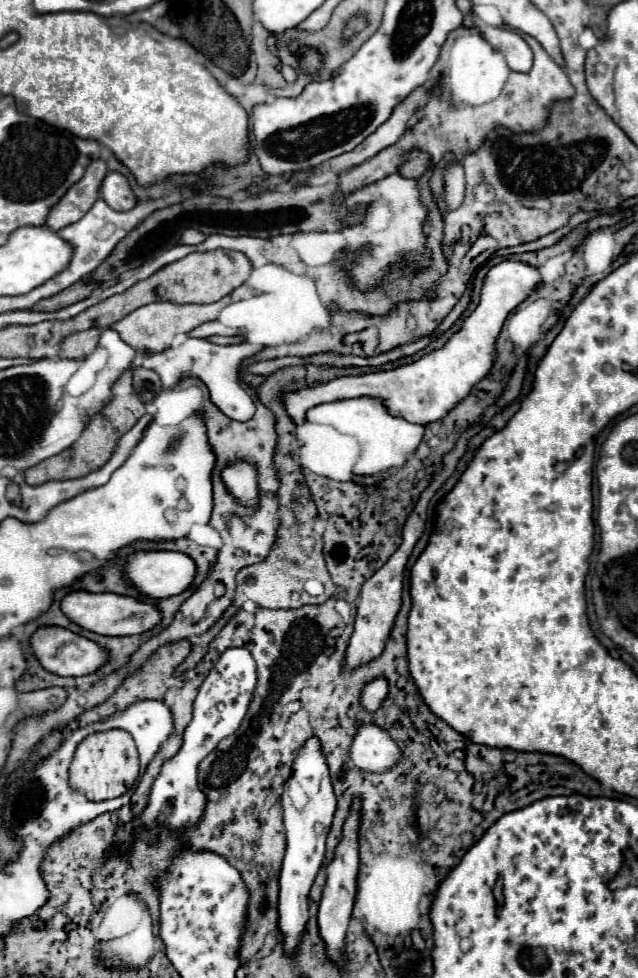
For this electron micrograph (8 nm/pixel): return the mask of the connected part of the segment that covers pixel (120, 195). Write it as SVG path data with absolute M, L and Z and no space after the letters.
M108 173L102 181L102 199L116 211L128 211L138 203L138 197L130 189L128 179L122 173Z

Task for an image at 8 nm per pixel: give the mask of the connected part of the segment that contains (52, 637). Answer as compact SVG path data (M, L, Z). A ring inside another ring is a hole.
M38 627L30 637L30 647L40 665L44 665L44 669L64 677L80 677L94 673L106 661L106 649L64 627Z

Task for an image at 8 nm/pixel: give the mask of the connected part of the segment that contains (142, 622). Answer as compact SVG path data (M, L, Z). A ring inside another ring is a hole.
M70 591L60 601L62 613L82 629L100 633L100 635L136 635L152 629L160 621L160 609L148 603L142 603L134 597L124 597L116 593L88 593L88 591Z

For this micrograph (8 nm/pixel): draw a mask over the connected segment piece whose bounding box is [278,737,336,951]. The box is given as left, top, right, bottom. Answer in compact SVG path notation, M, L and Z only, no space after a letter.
M318 737L306 739L304 745L300 747L292 765L292 775L284 783L282 809L284 809L284 829L288 845L280 873L278 913L280 913L280 929L286 939L286 949L294 951L302 939L302 931L308 921L308 891L324 861L326 837L336 811L336 795L332 789L330 769Z

